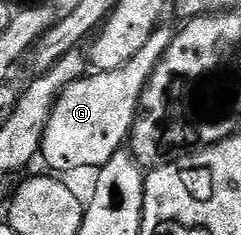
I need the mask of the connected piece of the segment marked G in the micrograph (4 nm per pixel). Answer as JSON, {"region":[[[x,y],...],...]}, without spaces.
{"region":[[[158,27],[150,39],[146,39],[138,55],[134,55],[126,67],[105,73],[93,72],[81,81],[68,85],[56,98],[56,106],[46,123],[40,144],[42,161],[44,157],[53,174],[68,175],[64,173],[76,173],[79,169],[98,171],[115,153],[125,148],[140,108],[143,89],[174,36],[172,29],[164,28]]]}

